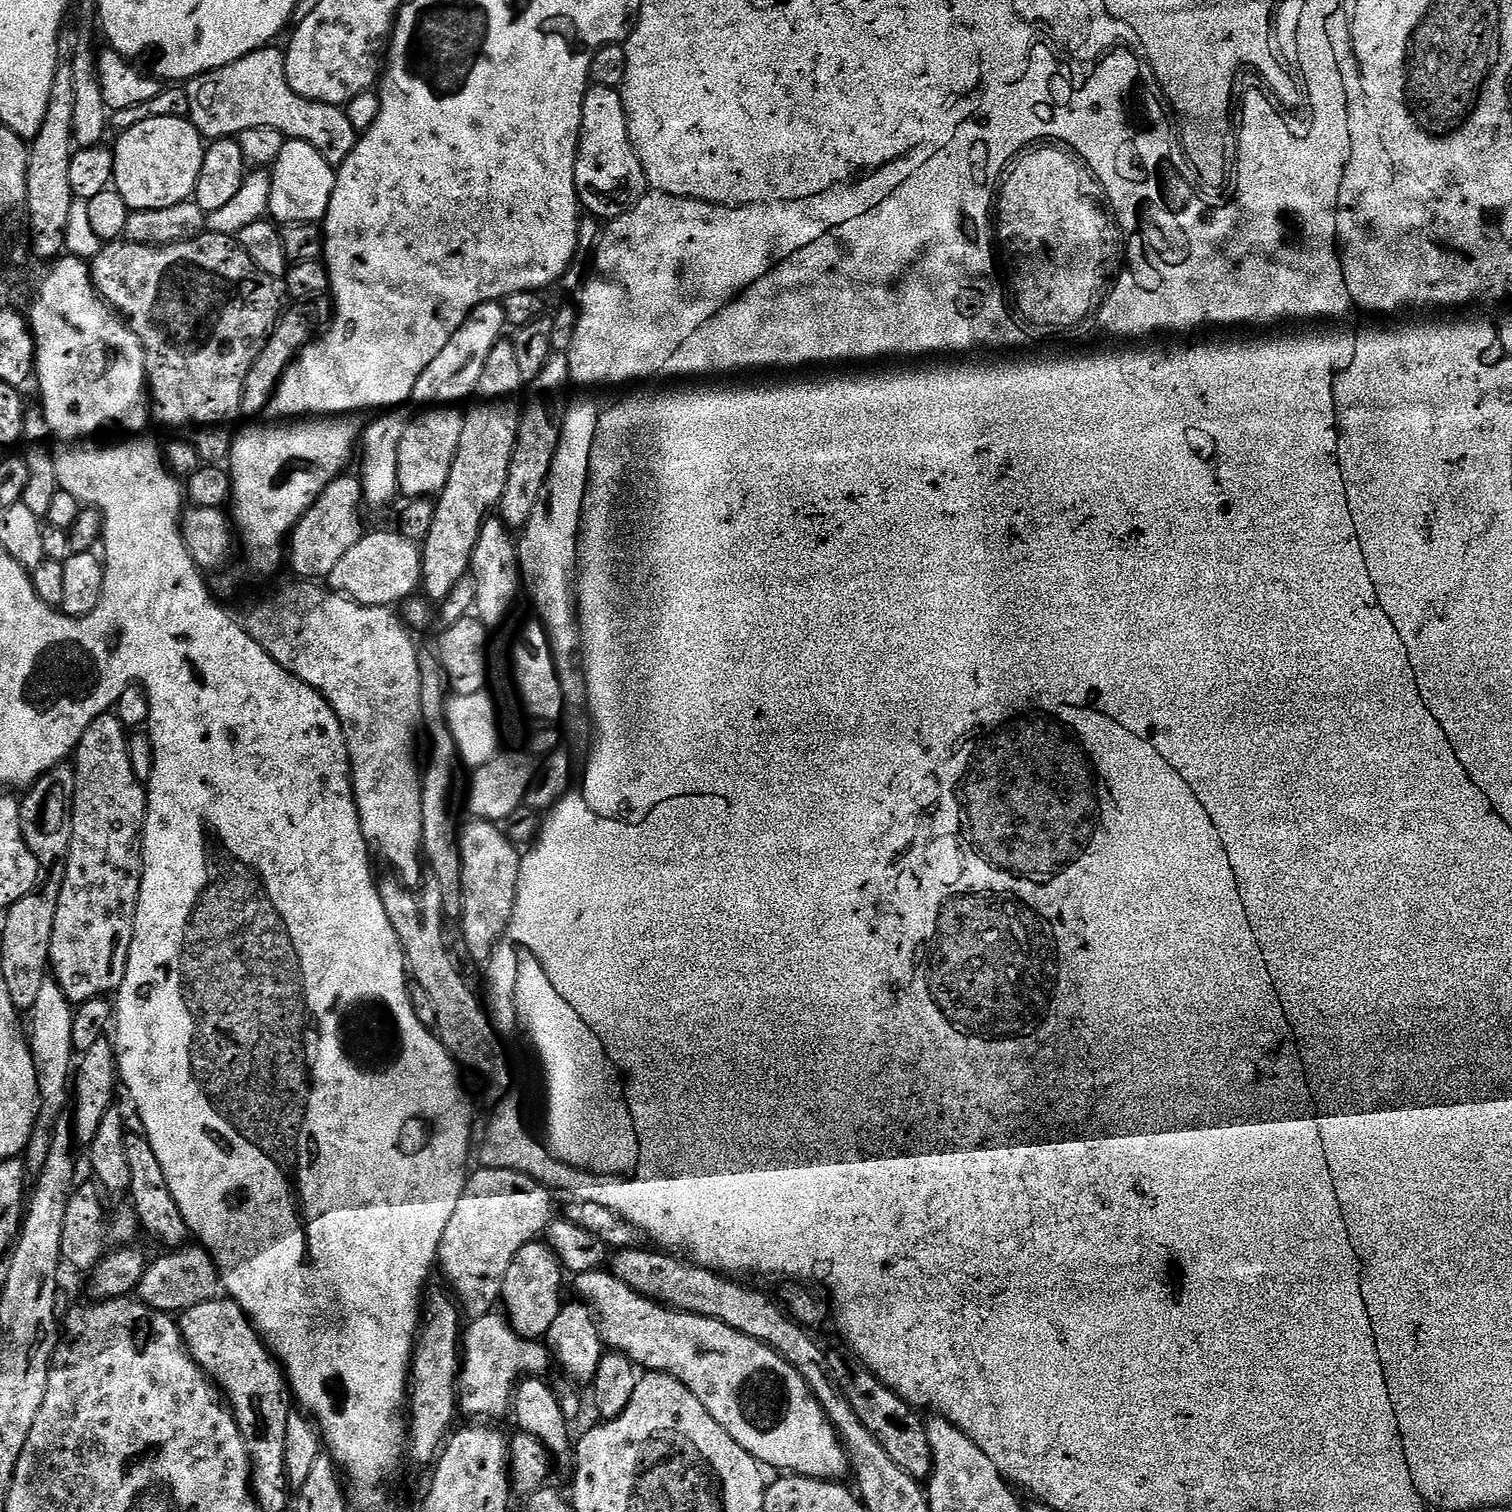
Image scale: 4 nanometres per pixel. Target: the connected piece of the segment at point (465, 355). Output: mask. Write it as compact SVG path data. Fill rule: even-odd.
M491 300L485 304L480 304L462 322L458 334L446 342L442 349L442 354L422 370L418 382L412 391L412 400L420 406L452 406L457 402L455 400L467 401L473 395L482 378L482 370L486 366L486 358L490 358L490 350L505 335L504 328L509 327L508 319L504 313L503 303Z

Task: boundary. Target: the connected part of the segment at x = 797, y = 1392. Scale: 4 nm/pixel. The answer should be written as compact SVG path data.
M596 1269L580 1272L573 1277L573 1280L574 1288L579 1295L577 1297L596 1313L596 1322L600 1325L600 1336L604 1339L605 1349L629 1356L637 1369L647 1370L648 1372L667 1372L669 1376L674 1377L678 1382L682 1382L688 1387L690 1394L694 1394L694 1398L698 1398L698 1402L702 1402L702 1406L706 1406L710 1418L714 1418L714 1422L718 1422L718 1426L722 1426L722 1430L726 1430L726 1434L730 1434L730 1438L734 1438L734 1442L738 1442L738 1446L742 1446L742 1450L746 1450L754 1459L759 1460L761 1465L768 1467L769 1464L772 1468L780 1468L776 1470L784 1474L809 1476L819 1480L839 1481L844 1478L844 1475L849 1475L848 1451L844 1449L844 1443L840 1441L834 1426L828 1421L828 1416L822 1410L820 1403L817 1402L815 1394L808 1388L808 1383L802 1378L802 1374L798 1374L798 1370L790 1362L786 1362L781 1358L779 1352L771 1348L769 1344L750 1338L730 1326L726 1326L721 1320L695 1316L693 1312L679 1312L677 1308L670 1308L667 1304L661 1304L659 1300L652 1300L648 1296L638 1294L630 1287L627 1279L620 1277L619 1280L618 1277L611 1276L608 1270Z

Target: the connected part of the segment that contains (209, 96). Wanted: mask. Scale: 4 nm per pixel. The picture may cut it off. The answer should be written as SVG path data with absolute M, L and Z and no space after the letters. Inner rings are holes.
M276 46L259 48L238 62L227 64L225 68L215 68L214 71L206 72L202 76L192 77L190 93L194 101L195 119L201 125L208 124L206 136L209 141L238 138L251 128L274 128L289 140L301 140L312 144L314 150L318 150L318 154L326 158L328 164L338 166L346 162L346 158L350 158L350 150L354 150L358 139L358 133L354 130L354 126L350 126L350 118L341 105L307 100L293 90L286 74L284 52L276 49Z

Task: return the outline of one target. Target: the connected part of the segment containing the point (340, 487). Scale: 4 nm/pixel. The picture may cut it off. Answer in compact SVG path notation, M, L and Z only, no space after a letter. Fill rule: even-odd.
M342 474L314 502L314 506L299 520L286 544L286 560L292 563L297 577L308 582L323 581L334 570L334 565L354 546L354 542L366 535L366 527L360 521L360 508L365 507L364 491L355 475Z

